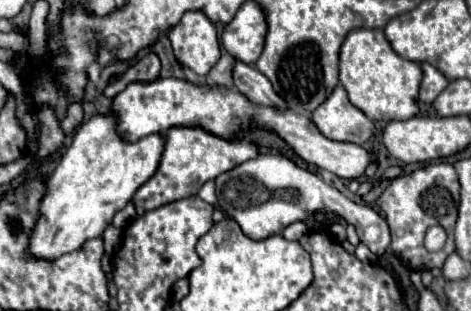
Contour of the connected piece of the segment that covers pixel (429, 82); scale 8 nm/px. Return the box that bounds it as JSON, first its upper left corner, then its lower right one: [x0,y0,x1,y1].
[420,62,448,102]

